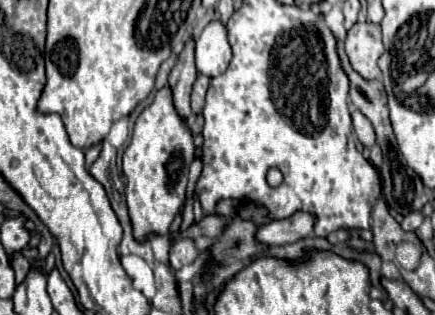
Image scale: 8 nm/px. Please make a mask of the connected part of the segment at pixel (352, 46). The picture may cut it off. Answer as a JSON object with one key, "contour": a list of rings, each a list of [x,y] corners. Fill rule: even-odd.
{"contour":[[[355,23],[347,33],[345,51],[351,61],[351,67],[367,81],[379,79],[381,69],[377,67],[377,59],[383,53],[381,29],[375,23]]]}

